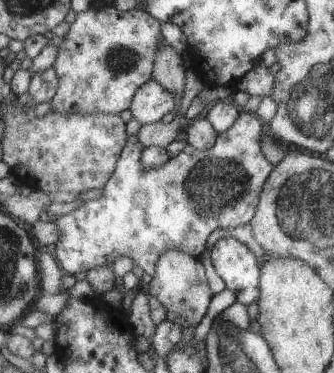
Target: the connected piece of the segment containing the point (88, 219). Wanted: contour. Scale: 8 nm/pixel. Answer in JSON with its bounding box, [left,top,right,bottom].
[49,112,273,277]

